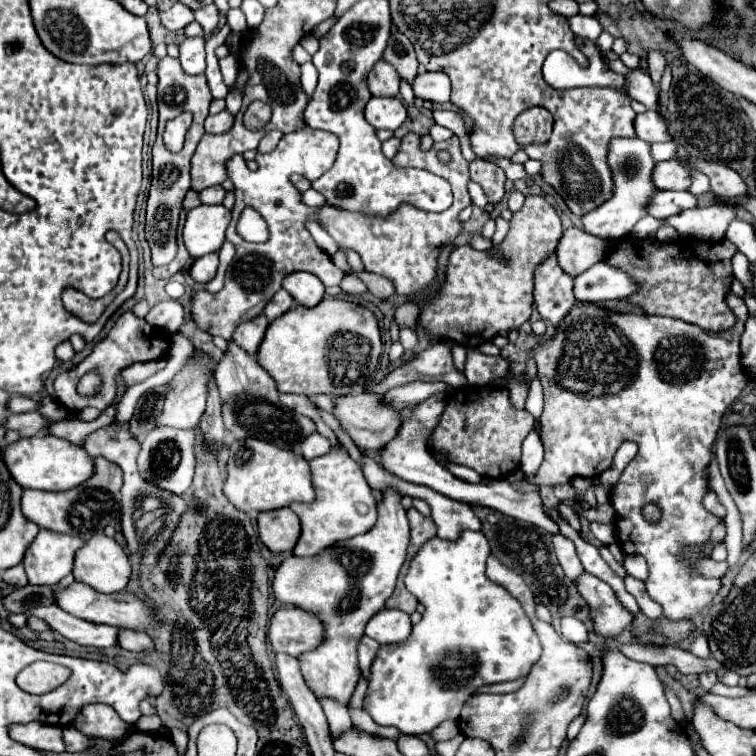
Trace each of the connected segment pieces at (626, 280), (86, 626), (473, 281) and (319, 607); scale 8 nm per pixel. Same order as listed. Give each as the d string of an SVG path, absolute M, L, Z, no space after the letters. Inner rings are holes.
M604 261L574 279L574 299L578 303L594 303L606 299L628 297L636 291L636 283L622 269L608 267Z
M54 605L32 609L30 615L44 619L54 631L58 631L60 635L64 635L66 639L78 645L92 645L92 647L114 647L116 645L116 627L112 625L98 625L98 623L78 619Z
M526 195L524 205L512 213L510 231L500 243L502 259L492 257L488 251L476 251L470 245L456 247L448 257L446 281L444 285L424 301L420 309L420 325L424 333L438 341L452 341L464 347L478 347L480 343L492 341L500 331L508 331L512 327L520 327L532 315L532 275L544 259L554 253L558 241L562 237L562 223L556 209L542 195Z
M388 491L378 505L378 523L368 533L340 541L316 559L290 555L280 565L274 579L276 599L284 605L296 605L316 613L326 627L324 643L316 651L298 657L304 681L316 695L330 695L348 703L360 677L356 643L368 619L384 609L386 599L392 595L400 567L406 561L408 539L408 519L400 505L400 495Z

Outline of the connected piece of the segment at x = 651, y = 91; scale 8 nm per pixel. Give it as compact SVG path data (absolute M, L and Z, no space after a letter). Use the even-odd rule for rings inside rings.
M630 69L630 73L624 77L624 89L632 99L644 103L646 109L656 109L658 107L660 91L652 83L650 75L644 75L640 69Z

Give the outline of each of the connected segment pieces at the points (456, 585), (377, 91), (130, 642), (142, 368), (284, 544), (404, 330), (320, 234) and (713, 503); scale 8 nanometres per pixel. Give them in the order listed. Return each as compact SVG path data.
M466 531L458 541L430 539L424 549L412 559L410 571L404 579L406 589L416 597L426 609L418 625L404 643L380 645L376 661L372 661L368 675L368 691L364 697L364 711L378 725L398 727L404 735L424 735L446 719L458 719L460 709L466 699L482 685L512 681L528 675L532 665L540 659L542 647L532 623L522 609L520 601L512 597L504 587L492 583L486 577L486 559L490 555L488 539L482 533Z
M382 59L368 73L368 89L374 97L396 97L398 83L400 83L398 71Z
M118 629L118 645L134 653L154 649L152 639L144 631L132 631L132 629Z
M164 357L162 359L156 359L152 363L136 363L132 367L126 367L124 373L120 373L120 377L124 379L124 385L126 389L132 387L134 383L140 383L144 379L148 379L150 375L154 375L156 371L160 371L164 367Z
M276 509L258 515L258 529L262 543L272 553L290 553L300 537L300 519L290 509Z
M400 327L400 341L402 341L402 345L404 345L404 351L406 351L406 353L412 353L414 345L418 343L418 335L416 335L416 331L410 329L410 327Z
M312 221L310 225L308 225L308 231L312 233L312 237L314 237L314 241L318 243L318 247L322 249L322 251L326 251L328 255L334 255L336 251L338 251L338 245L336 245L336 241L316 223L316 221Z
M712 491L707 492L703 498L703 505L716 516L724 517L727 514L725 507L718 502L716 494Z

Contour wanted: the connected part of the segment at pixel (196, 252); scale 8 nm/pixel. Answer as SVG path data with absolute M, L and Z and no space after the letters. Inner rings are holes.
M198 205L184 223L184 245L190 257L216 253L224 243L224 233L230 223L230 211L224 205Z

